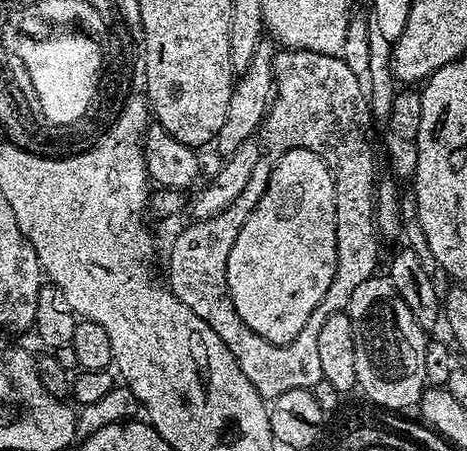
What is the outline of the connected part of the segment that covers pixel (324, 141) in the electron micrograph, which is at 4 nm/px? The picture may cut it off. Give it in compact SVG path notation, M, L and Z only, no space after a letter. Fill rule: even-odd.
M287 49L275 54L275 91L273 100L268 108L261 126L261 145L265 152L260 156L257 167L253 167L253 175L249 175L249 183L241 195L221 215L213 215L213 219L204 221L192 220L175 237L171 245L171 258L167 261L167 277L171 294L193 315L205 319L213 331L229 347L229 351L237 359L237 367L245 371L245 379L253 383L253 387L264 399L273 399L277 395L285 395L285 391L294 389L314 390L315 384L323 380L321 375L321 358L317 347L317 335L325 324L325 319L334 313L342 313L347 308L349 299L353 299L353 291L357 291L360 283L365 279L376 276L379 265L379 241L381 234L379 226L375 224L375 187L377 172L375 173L375 149L371 146L371 124L373 118L368 94L365 92L364 82L350 69L342 56L321 55L314 51L301 49ZM288 149L303 149L313 151L321 156L322 162L329 167L335 187L335 222L337 223L337 275L333 275L333 283L329 283L329 291L325 291L325 299L317 303L317 311L309 315L309 323L301 327L301 335L293 339L288 345L274 345L265 339L255 336L249 327L237 315L233 307L233 299L227 290L227 260L229 251L233 251L233 239L237 239L237 231L245 223L245 219L259 202L259 196L265 191L267 180L271 174L271 166L278 161L279 156Z

